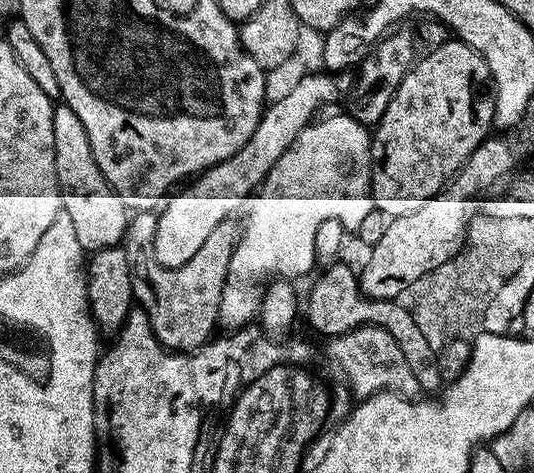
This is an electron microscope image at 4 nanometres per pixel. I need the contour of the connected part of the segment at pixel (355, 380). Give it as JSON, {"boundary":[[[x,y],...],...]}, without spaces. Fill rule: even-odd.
{"boundary":[[[357,327],[343,335],[333,336],[327,343],[330,344],[326,351],[330,354],[331,361],[342,370],[343,377],[350,382],[355,400],[364,400],[380,391],[392,391],[404,399],[419,398],[416,373],[412,373],[404,353],[400,353],[400,345],[396,345],[392,338],[392,333],[379,327]]]}

